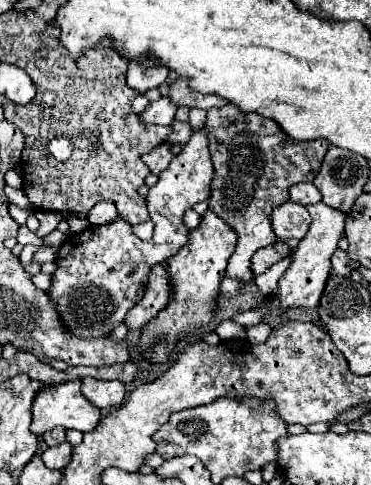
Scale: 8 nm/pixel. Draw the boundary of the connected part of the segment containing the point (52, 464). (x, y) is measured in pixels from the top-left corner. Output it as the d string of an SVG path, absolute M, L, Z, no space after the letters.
M68 441L50 447L42 453L42 461L50 469L64 469L70 463L70 459L72 459L72 445Z

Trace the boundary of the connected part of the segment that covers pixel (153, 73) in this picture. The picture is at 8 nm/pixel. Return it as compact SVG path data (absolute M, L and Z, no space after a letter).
M136 61L128 63L128 85L140 93L146 93L148 89L158 87L168 77L168 69L162 65L136 65Z

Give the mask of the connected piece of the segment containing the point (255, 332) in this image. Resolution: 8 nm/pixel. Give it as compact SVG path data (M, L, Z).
M258 323L258 325L250 327L250 329L246 329L246 337L248 337L250 343L262 343L262 341L268 339L270 331L272 331L272 327L268 323Z

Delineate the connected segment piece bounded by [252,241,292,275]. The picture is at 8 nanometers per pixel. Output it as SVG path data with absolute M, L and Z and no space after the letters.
M276 241L276 243L272 243L272 245L264 247L264 249L258 249L258 253L252 257L252 273L254 275L264 273L270 265L282 261L290 253L292 253L292 249L284 241Z

